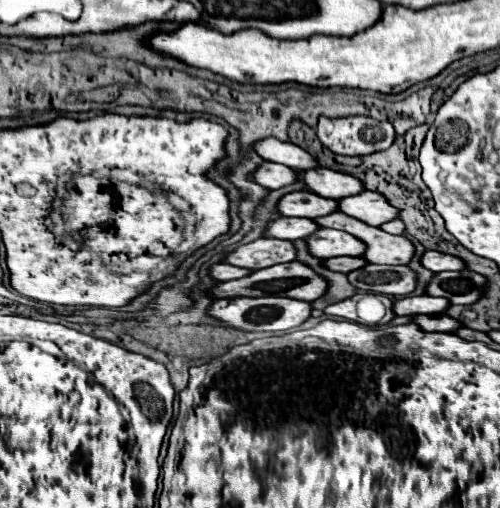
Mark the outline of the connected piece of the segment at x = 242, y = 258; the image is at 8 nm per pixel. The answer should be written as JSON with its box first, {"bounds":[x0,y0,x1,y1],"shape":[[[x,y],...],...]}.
{"bounds":[226,237,296,269],"shape":[[[262,237],[248,245],[238,247],[228,255],[226,263],[248,267],[248,269],[264,269],[278,263],[288,263],[296,259],[296,247],[292,241],[280,241],[274,237]]]}

